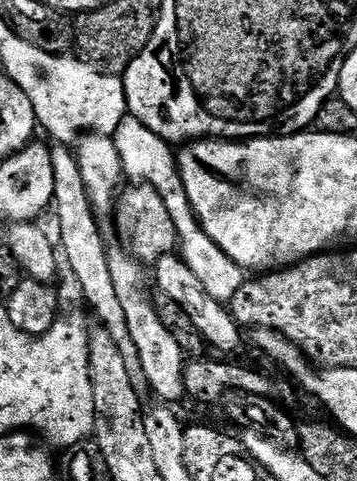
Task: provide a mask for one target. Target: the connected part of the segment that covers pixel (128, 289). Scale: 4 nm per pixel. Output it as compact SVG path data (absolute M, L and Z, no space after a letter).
M110 247L107 248L106 253L108 270L111 271L116 297L120 299L120 307L124 309L128 329L134 329L134 335L131 337L132 342L138 341L136 349L142 349L140 364L141 366L146 365L143 369L144 375L150 373L150 378L145 380L145 384L149 385L151 381L154 381L148 387L149 392L158 396L155 398L162 403L175 403L174 401L185 398L187 394L182 378L184 354L180 343L176 343L173 328L160 319L159 309L154 306L154 297L146 290L146 281L142 278L143 266L138 258L127 252L125 248L122 250Z

